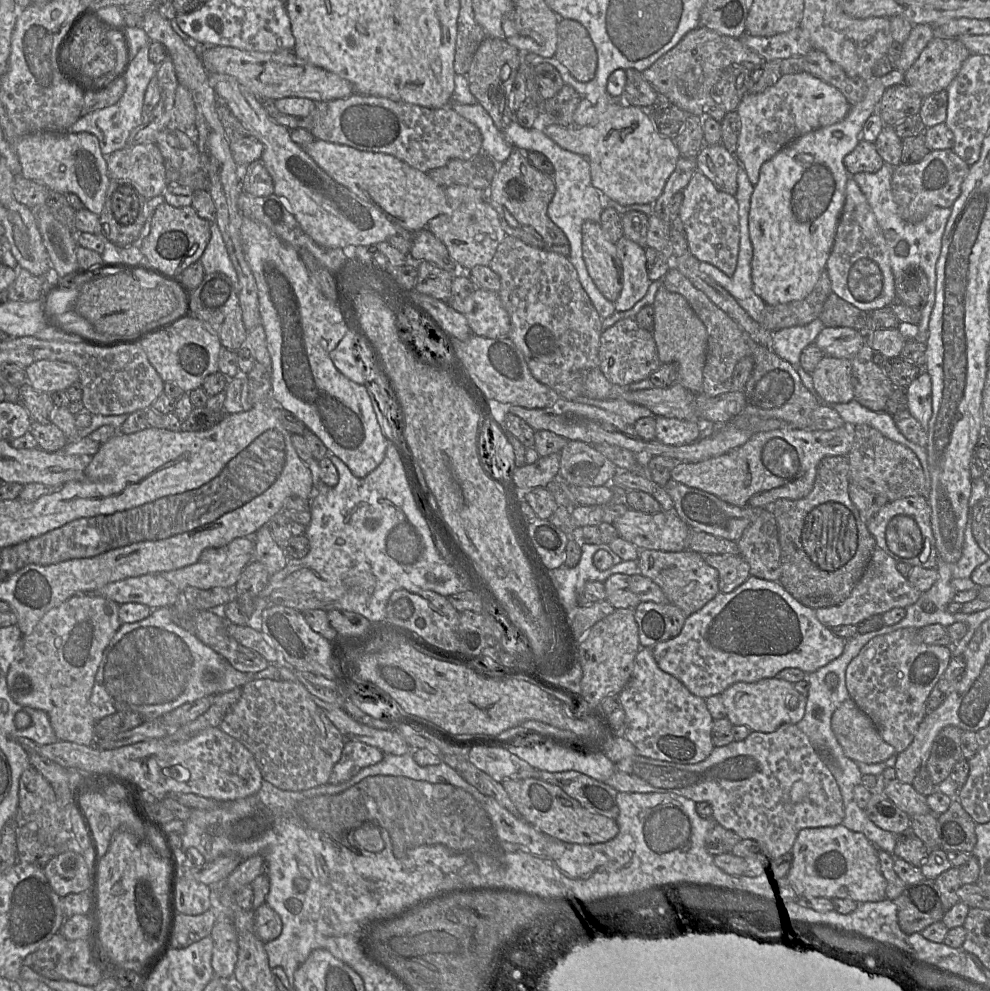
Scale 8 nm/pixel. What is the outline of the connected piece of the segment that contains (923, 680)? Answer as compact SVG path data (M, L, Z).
M902 628L874 637L861 649L846 669L846 687L850 698L872 720L883 740L893 746L897 753L904 751L912 743L926 715L926 700L952 658L949 647L926 645L918 640L918 630Z

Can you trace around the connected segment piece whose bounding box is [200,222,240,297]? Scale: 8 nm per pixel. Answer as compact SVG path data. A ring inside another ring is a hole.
M217 222L211 223L211 238L200 261L204 267L205 274L221 272L228 276L239 297L240 282L238 275L229 257Z

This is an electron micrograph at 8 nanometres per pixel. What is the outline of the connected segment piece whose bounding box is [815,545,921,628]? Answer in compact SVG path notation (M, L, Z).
M876 545L862 577L850 595L838 605L815 610L819 622L828 628L857 625L870 616L882 615L893 608L906 608L917 602L921 592L898 572L896 564L897 562L892 557Z

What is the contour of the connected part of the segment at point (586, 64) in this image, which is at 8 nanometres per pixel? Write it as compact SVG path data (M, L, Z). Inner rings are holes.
M559 19L557 48L554 57L580 82L593 79L597 53L586 28L572 19Z

